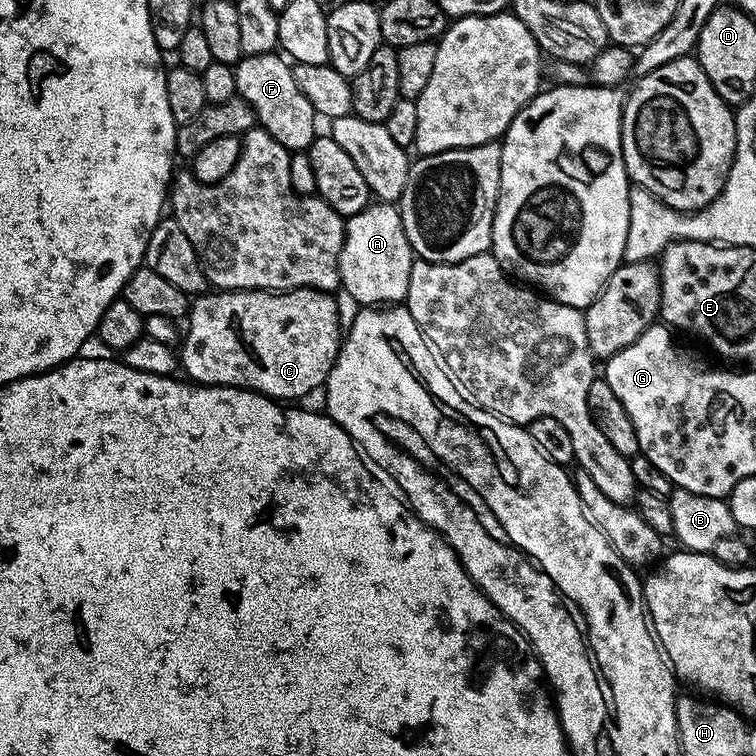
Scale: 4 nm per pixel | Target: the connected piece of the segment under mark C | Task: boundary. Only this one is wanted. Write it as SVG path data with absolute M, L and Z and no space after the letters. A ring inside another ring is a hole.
M295 288L294 290L290 290L289 292L242 292L239 290L212 290L207 294L201 294L195 299L191 301L190 311L186 317L186 323L188 323L188 333L184 336L184 349L181 347L178 352L178 360L182 365L182 372L184 368L183 375L187 377L189 381L195 382L197 384L219 384L221 386L227 386L230 388L247 388L250 392L258 392L262 396L270 396L273 400L277 402L296 402L299 396L304 396L307 392L312 392L316 387L327 385L328 375L330 374L330 370L334 366L334 362L336 361L336 355L340 353L340 346L342 343L342 324L340 328L340 308L336 305L337 297L333 295L331 292L320 292L317 288Z

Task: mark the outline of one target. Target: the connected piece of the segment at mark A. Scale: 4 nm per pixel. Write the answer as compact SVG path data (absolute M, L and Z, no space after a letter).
M372 202L368 207L363 208L358 214L347 217L344 226L344 245L342 246L342 254L340 255L340 282L343 291L348 291L348 296L352 300L357 300L357 305L360 306L388 306L391 304L398 304L407 299L408 287L410 286L410 270L412 269L412 262L414 253L410 242L406 238L406 230L402 226L402 218L400 217L400 209L392 202Z

